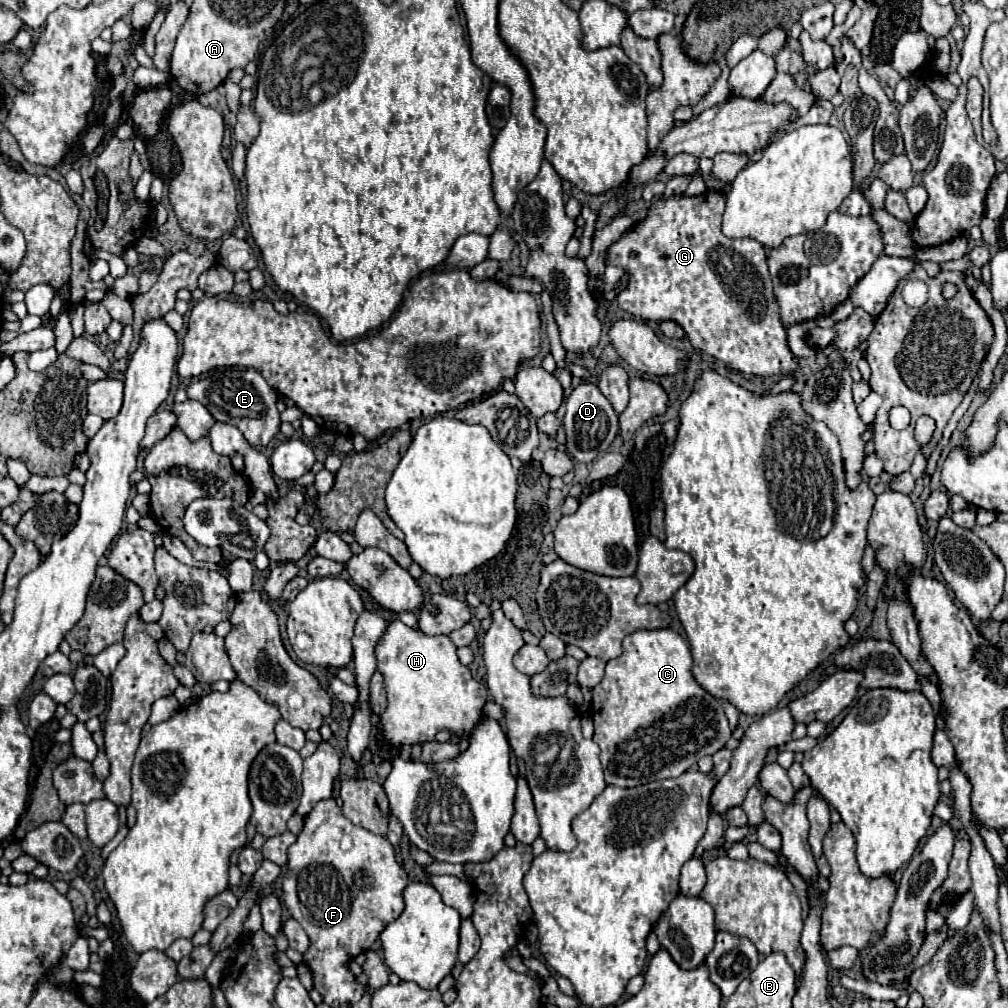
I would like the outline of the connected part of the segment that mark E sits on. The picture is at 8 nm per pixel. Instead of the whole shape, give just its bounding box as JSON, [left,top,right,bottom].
[188,368,280,446]

